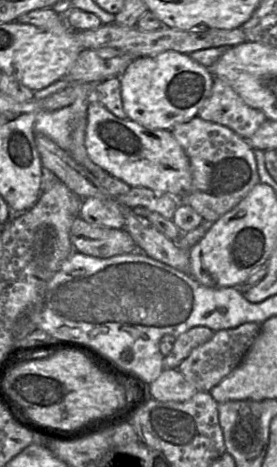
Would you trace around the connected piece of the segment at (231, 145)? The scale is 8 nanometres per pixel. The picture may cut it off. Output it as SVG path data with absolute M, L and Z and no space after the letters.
M196 116L170 131L188 156L192 171L190 191L179 203L191 206L204 222L215 222L260 183L254 149L231 129Z

